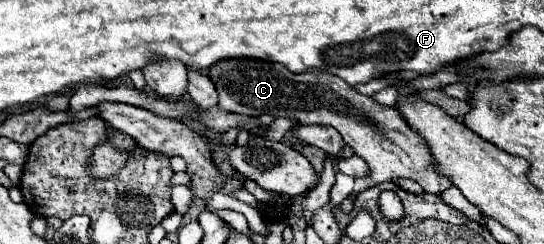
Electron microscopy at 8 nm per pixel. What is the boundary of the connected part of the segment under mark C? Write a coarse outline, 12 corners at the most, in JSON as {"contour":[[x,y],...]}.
{"contour":[[267,60],[209,68],[219,108],[333,126],[381,182],[439,194],[427,142],[399,110],[329,72]]}

